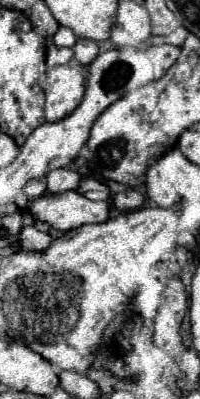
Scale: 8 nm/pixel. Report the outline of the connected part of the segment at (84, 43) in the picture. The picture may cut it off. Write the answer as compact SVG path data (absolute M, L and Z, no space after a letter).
M79 39L73 49L75 49L75 59L81 65L87 65L87 63L91 63L97 57L99 43L97 41L91 41L91 39Z

